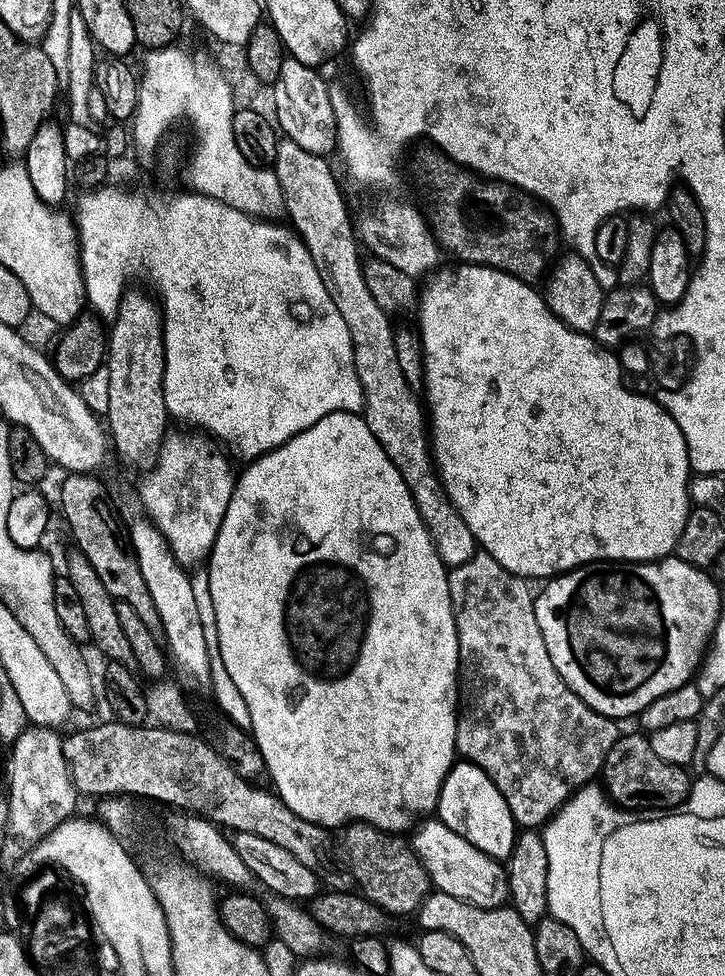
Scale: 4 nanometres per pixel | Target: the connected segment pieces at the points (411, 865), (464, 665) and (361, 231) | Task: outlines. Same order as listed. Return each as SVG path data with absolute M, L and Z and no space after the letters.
M349 824L339 833L340 852L344 855L344 864L352 871L352 876L356 879L359 895L369 900L374 906L378 906L381 913L389 917L408 916L419 913L424 901L428 899L433 891L432 880L428 872L422 866L422 862L416 857L416 851L412 849L411 843L407 839L396 834L380 832L377 828L372 828L368 824Z
M477 551L476 557L466 566L451 569L448 585L452 591L452 609L456 615L456 629L458 630L458 646L460 647L460 679L458 681L458 723L456 726L456 751L467 763L478 766L498 786L498 794L506 798L506 806L510 806L510 814L515 818L517 825L524 830L540 830L548 821L579 792L588 786L604 771L604 763L619 742L622 729L615 720L607 720L602 714L592 712L570 686L554 670L554 662L550 662L550 654L546 650L546 638L542 638L542 626L538 626L536 613L536 596L532 592L533 585L522 576L510 574L506 566L502 566L487 552Z
M388 200L381 208L365 214L358 220L358 236L365 245L373 248L375 255L390 266L402 270L414 281L421 276L428 278L441 267L442 249L436 241L436 233L432 231L429 221L412 206L396 200Z

